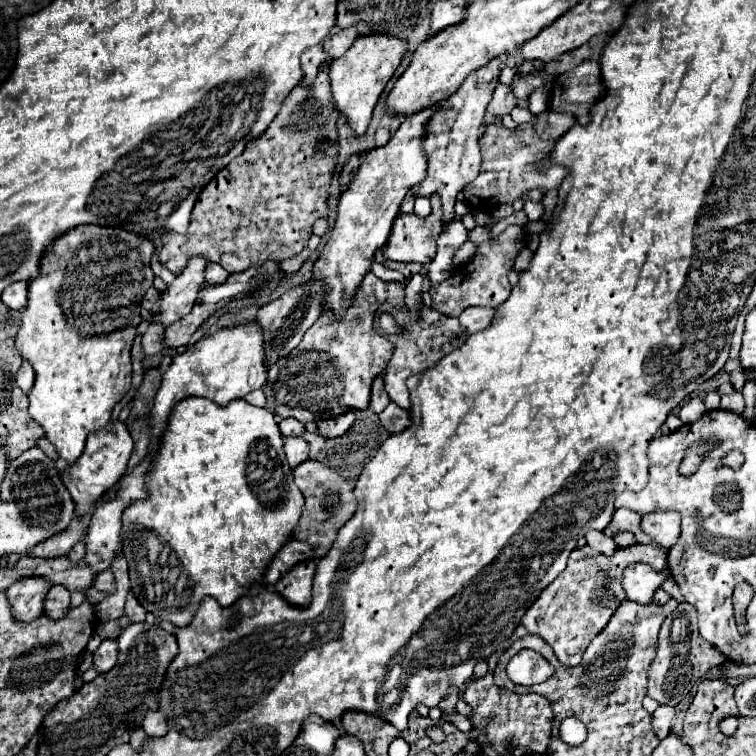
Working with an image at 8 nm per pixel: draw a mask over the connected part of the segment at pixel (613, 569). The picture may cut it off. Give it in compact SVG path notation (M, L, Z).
M638 543L626 549L618 549L612 557L604 557L588 545L574 549L568 557L568 567L564 569L564 575L560 575L560 579L556 579L552 587L546 587L540 593L540 599L536 599L536 603L528 609L528 615L524 615L520 627L516 627L512 637L536 633L554 649L556 657L562 663L580 663L582 653L586 651L590 641L606 627L612 613L626 599L622 573L632 563L648 563L662 571L666 567L666 555L662 549Z

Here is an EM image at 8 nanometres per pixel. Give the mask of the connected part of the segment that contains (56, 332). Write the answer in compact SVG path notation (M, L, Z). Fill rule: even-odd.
M78 225L56 237L42 253L40 275L28 281L28 305L16 335L16 347L36 371L36 383L28 395L30 415L44 427L48 441L68 463L82 455L88 433L98 431L110 421L114 405L130 389L130 349L136 327L142 321L140 301L154 279L150 269L152 253L154 243L136 233L102 225Z

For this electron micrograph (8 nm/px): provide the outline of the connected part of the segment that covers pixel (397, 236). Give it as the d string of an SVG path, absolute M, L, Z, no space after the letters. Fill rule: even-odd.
M432 197L432 215L426 219L414 213L402 213L392 227L392 239L384 247L384 257L392 261L430 263L436 255L436 239L442 233L440 201Z

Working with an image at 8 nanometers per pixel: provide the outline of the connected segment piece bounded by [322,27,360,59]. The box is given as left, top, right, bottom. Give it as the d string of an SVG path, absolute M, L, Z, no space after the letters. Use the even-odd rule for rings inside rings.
M348 27L348 29L342 29L342 31L334 33L332 37L328 37L328 39L322 43L322 47L324 47L324 51L328 53L328 57L336 59L336 57L344 55L344 53L352 47L352 43L356 41L358 35L360 35L360 33L358 33L356 27Z

